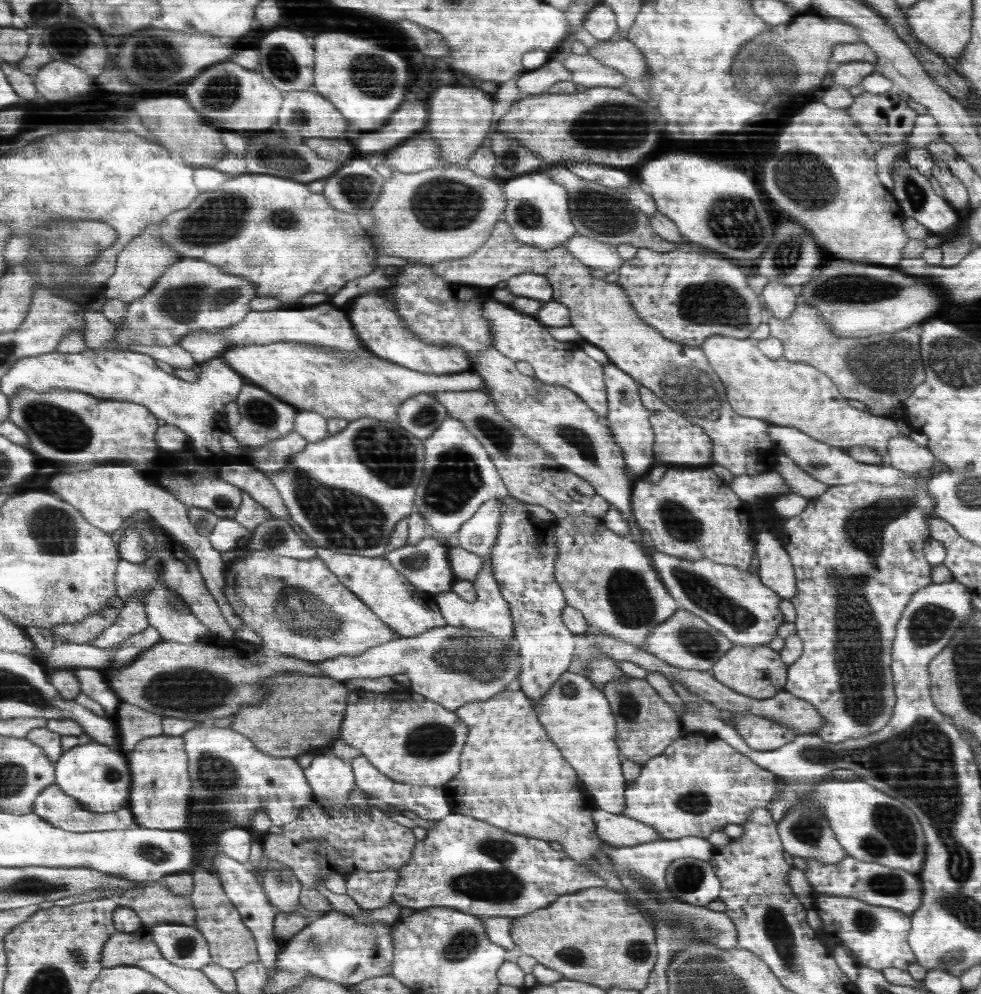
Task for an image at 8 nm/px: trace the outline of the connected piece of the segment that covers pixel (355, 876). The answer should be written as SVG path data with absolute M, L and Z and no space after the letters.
M398 869L354 871L345 880L346 894L363 909L377 909L392 902L392 893L400 879Z

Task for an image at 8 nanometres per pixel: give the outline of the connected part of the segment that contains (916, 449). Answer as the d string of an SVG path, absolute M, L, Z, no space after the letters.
M904 435L892 438L887 454L890 466L908 474L930 469L934 464L934 456L929 448L918 446Z

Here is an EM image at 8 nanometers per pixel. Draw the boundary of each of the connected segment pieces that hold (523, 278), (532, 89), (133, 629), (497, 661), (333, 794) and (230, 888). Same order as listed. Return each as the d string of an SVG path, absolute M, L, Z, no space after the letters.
M523 273L510 278L506 284L506 289L516 297L524 296L544 303L554 297L554 288L540 274Z
M554 58L540 68L526 70L518 78L516 86L518 86L519 92L524 92L524 94L540 95L546 93L554 83L570 81L571 73L569 71L568 68L564 68L562 60Z
M140 590L138 593L132 593L126 608L123 608L120 620L91 643L98 646L98 648L111 649L116 644L122 644L130 637L134 637L150 627L146 603L142 601L142 598L144 598L144 591Z
M442 626L432 628L412 637L398 637L383 645L368 649L366 653L359 656L340 656L330 658L326 661L315 662L320 666L320 672L326 677L333 678L339 682L356 678L380 678L392 677L395 674L406 674L411 682L410 690L432 699L432 702L441 703L448 710L455 711L460 706L472 701L487 701L504 692L504 689L522 672L522 656L513 647L513 644L506 644L500 638L494 638L492 634L484 630L470 630L464 626Z
M331 754L314 755L309 768L304 770L306 771L307 782L315 791L317 798L324 803L346 803L357 786L352 766Z
M220 849L214 851L214 862L216 862L216 870L218 877L222 880L224 889L232 902L238 907L244 919L244 925L254 935L256 939L256 952L258 953L258 961L266 967L267 977L274 977L276 973L276 959L280 956L280 951L284 949L285 942L280 942L275 936L275 918L278 916L274 911L267 893L263 890L260 880L252 874L248 864L240 862L230 855L222 852Z

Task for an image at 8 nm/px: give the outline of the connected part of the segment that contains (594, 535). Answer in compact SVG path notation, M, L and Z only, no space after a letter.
M566 517L556 519L554 525L556 555L556 579L563 588L567 606L582 612L587 623L606 635L620 638L624 642L642 648L648 642L648 636L655 628L674 616L680 609L679 602L667 589L659 577L658 571L651 564L651 558L629 535L618 535L606 527L600 517Z

